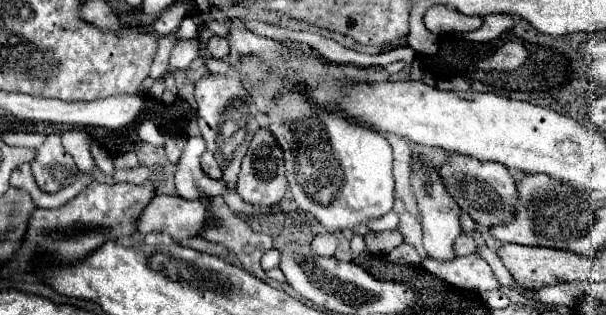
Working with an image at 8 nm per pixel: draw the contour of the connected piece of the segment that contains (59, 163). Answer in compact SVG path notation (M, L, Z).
M59 134L49 136L41 144L37 160L31 164L31 168L37 186L47 194L59 192L63 186L67 186L67 182L73 182L77 174L77 166L65 152Z

